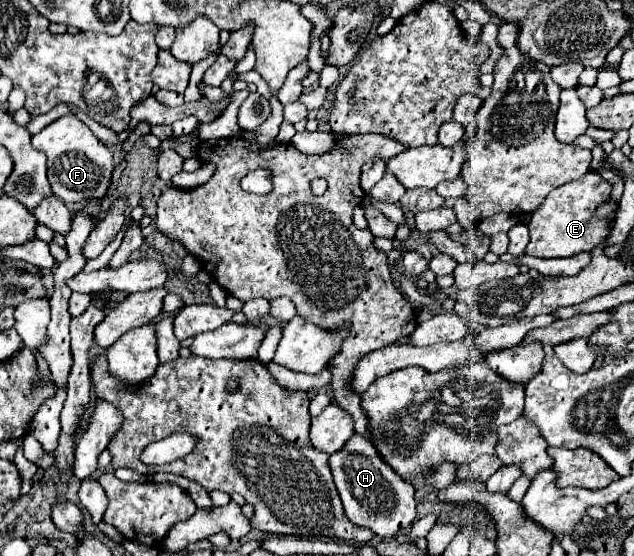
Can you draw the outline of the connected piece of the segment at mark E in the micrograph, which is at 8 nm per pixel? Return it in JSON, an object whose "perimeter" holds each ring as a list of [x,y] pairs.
{"perimeter":[[[589,171],[581,179],[575,179],[571,183],[553,189],[539,205],[539,209],[531,215],[531,223],[529,223],[531,241],[527,245],[527,255],[545,257],[545,259],[573,257],[581,251],[591,251],[593,247],[603,245],[613,227],[615,213],[601,219],[595,215],[595,211],[601,203],[609,201],[609,195],[611,195],[611,183],[607,183],[599,173],[593,171]]]}

